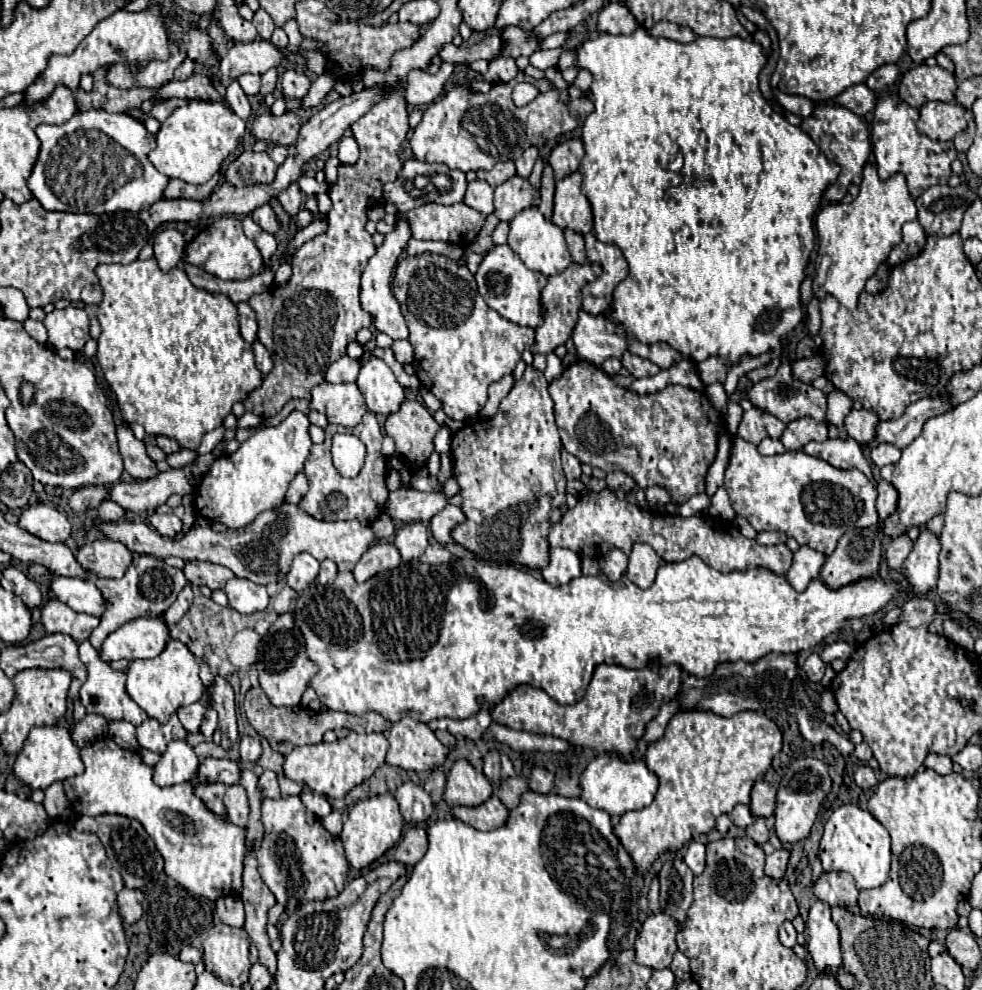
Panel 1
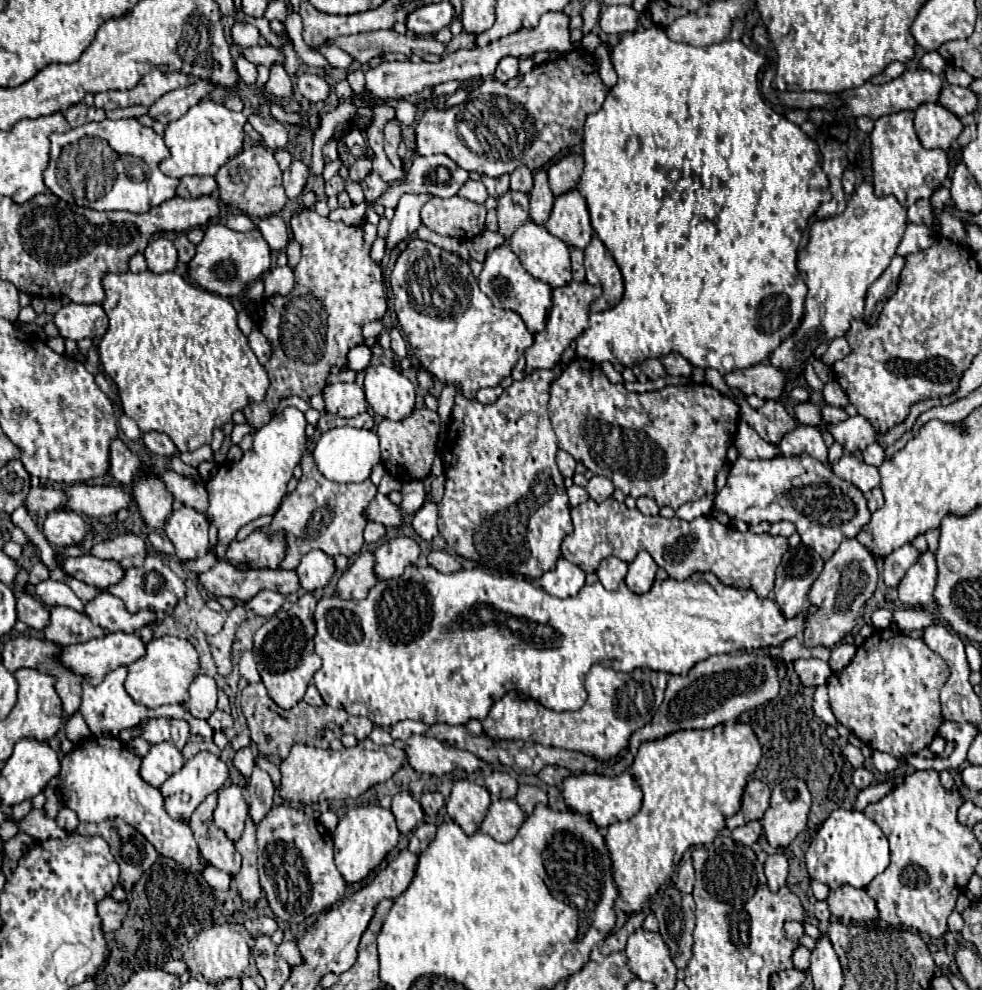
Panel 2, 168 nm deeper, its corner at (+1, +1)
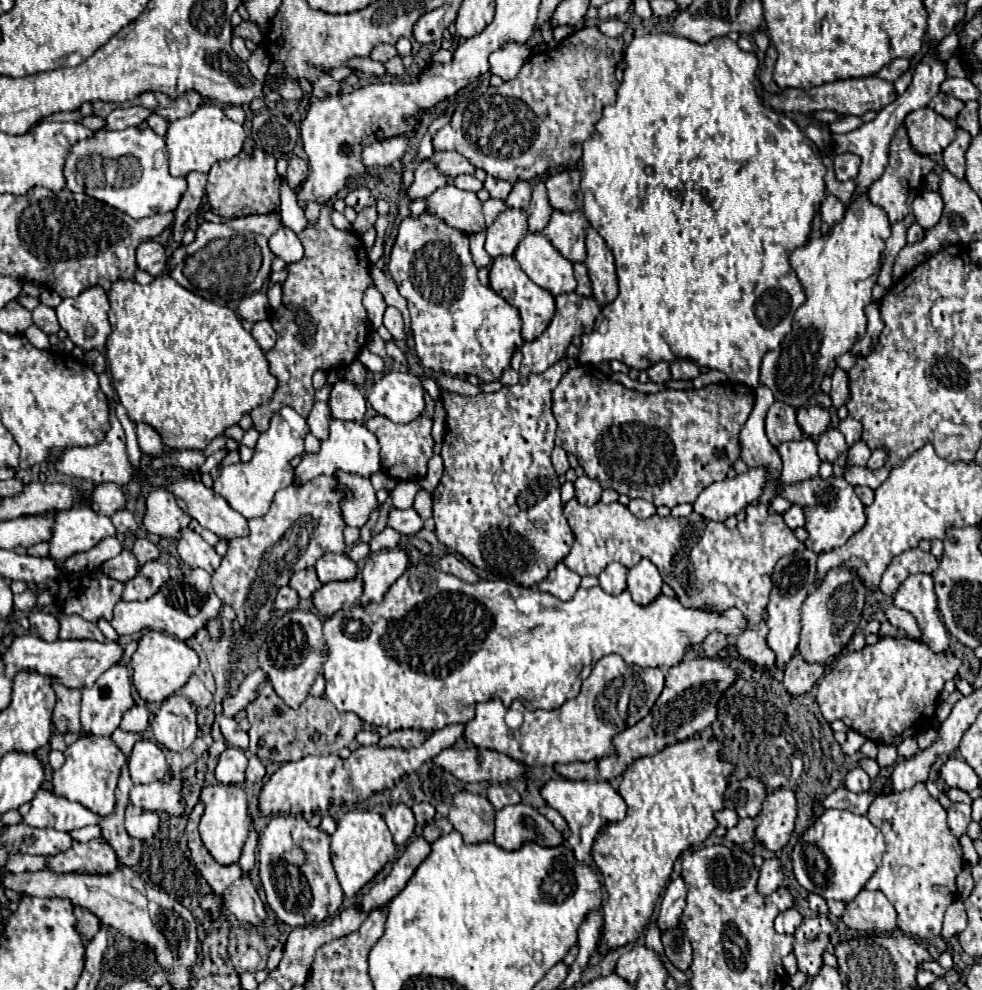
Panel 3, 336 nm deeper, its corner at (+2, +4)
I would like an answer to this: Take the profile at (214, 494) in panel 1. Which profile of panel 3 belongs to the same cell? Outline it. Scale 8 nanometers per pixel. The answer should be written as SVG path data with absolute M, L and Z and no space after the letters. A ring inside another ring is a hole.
M285 406L273 414L271 426L265 434L259 436L257 446L253 450L253 458L249 464L237 462L231 466L221 468L221 476L213 482L213 490L223 496L233 510L243 514L245 518L263 516L277 490L283 490L293 484L293 468L289 464L291 458L303 454L303 438L307 436L309 428L303 416L299 416L293 408Z

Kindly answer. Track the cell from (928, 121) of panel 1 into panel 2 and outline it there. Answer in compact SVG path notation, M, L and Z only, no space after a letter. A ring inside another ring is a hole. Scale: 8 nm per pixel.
M922 103L916 109L914 127L926 149L950 149L964 129L960 119L940 103Z

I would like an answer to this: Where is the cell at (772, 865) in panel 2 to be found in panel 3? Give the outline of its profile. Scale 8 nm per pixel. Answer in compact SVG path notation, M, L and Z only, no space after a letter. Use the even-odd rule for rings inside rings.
M769 858L763 862L759 868L759 882L757 882L757 892L759 894L771 894L783 884L783 870L781 862L777 858Z

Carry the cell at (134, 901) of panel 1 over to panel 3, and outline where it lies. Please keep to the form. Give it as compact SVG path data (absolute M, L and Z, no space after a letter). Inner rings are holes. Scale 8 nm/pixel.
M75 908L75 918L77 918L77 924L75 924L77 932L83 936L83 942L89 942L99 930L99 924L101 924L99 918L87 912L85 908Z

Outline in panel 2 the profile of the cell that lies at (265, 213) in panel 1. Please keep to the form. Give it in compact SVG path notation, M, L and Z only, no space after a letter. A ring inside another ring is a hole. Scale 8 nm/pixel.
M270 215L270 217L262 217L256 223L258 231L262 233L262 237L266 239L266 243L270 245L270 249L274 251L282 251L288 245L288 227L282 221L282 217L278 215Z

